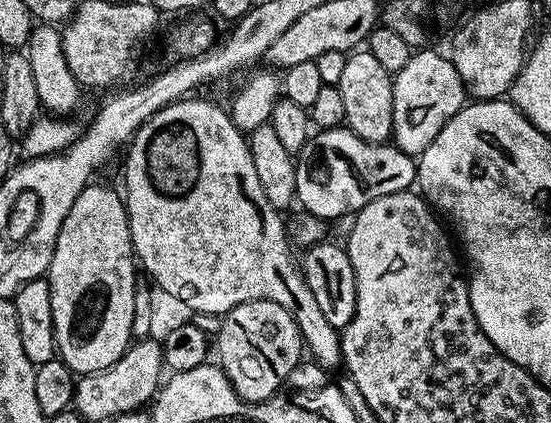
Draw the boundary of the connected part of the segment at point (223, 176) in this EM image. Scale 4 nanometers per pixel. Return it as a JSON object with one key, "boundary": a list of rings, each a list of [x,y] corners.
{"boundary":[[[187,96],[181,98],[179,102],[168,104],[160,108],[144,125],[134,133],[133,138],[128,143],[126,154],[126,190],[124,189],[124,201],[126,203],[126,215],[130,221],[130,235],[137,261],[154,277],[153,285],[163,290],[166,294],[171,294],[178,302],[183,302],[190,310],[199,310],[202,314],[215,314],[221,316],[226,314],[236,304],[250,302],[254,298],[272,300],[284,308],[296,320],[296,324],[302,333],[302,340],[309,357],[317,362],[323,370],[333,372],[342,366],[342,340],[339,327],[328,324],[328,319],[320,309],[320,304],[316,304],[316,296],[312,296],[312,288],[308,288],[308,280],[302,274],[302,267],[299,259],[294,258],[295,251],[292,249],[291,239],[288,237],[288,226],[282,223],[283,215],[275,206],[268,204],[268,196],[264,196],[264,188],[260,188],[260,179],[256,176],[256,167],[252,165],[252,152],[247,135],[236,128],[236,124],[231,120],[229,113],[222,110],[214,102],[209,102],[206,98],[199,96]]]}

